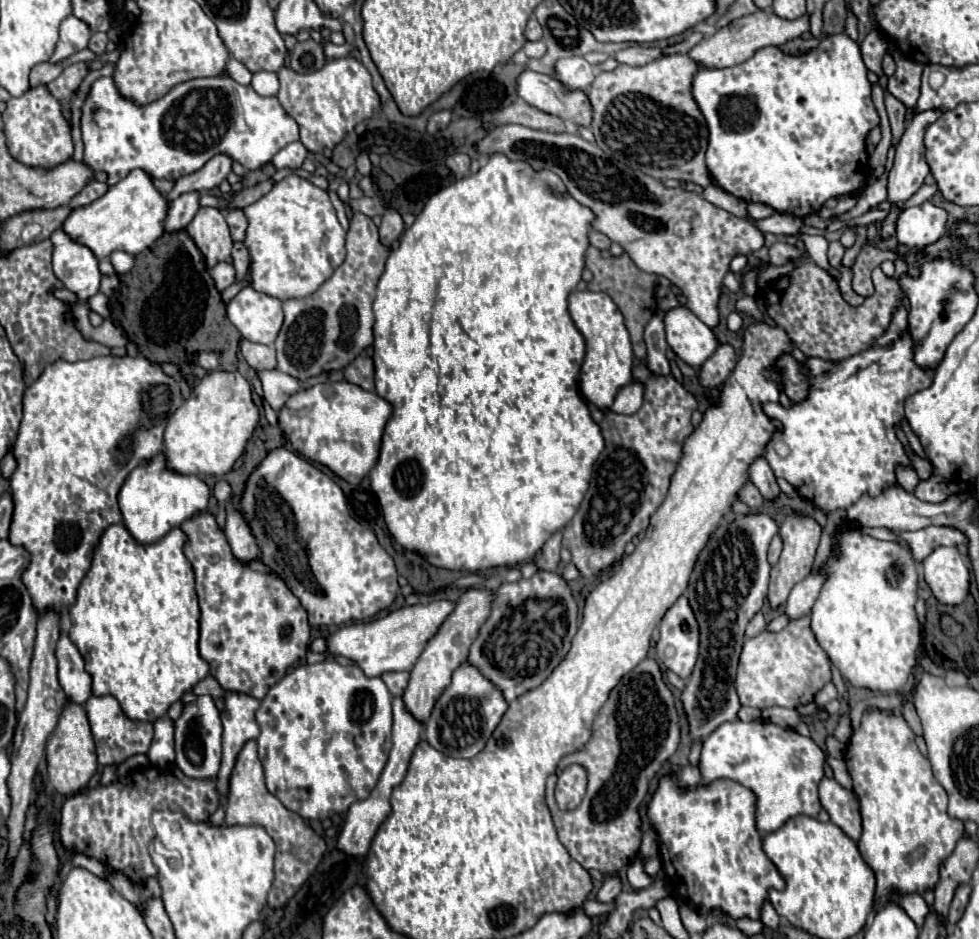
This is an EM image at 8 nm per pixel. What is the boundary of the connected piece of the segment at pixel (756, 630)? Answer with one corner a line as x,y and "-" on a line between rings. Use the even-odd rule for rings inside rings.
757,613
757,615
749,621
745,635
747,635
747,637
755,637
755,635
759,635
761,631
765,631
765,617
763,617
763,613

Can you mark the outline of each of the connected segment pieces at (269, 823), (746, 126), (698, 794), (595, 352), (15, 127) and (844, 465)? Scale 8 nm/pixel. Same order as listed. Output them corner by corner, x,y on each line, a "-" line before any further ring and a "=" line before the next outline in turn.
247,741
237,757
237,763
235,763
231,781
229,781
225,823
227,825
261,825
275,841
275,845
277,845
275,879
273,879
273,887
267,895
267,905
273,911
281,909
301,889
301,885
311,877
311,873
321,863
321,859
327,851
325,839
319,837
297,813
283,807
283,803
267,791
265,777
263,777
263,765
257,757
255,741
=
831,35
819,43
819,47
803,53
803,55
787,55
779,47
765,47
759,49
753,57
747,61
735,65
735,67
725,67
725,69
699,69
699,73
693,79
693,97
699,105
699,109
705,113
705,119
709,123
709,147
707,147
707,167
715,179
715,183
725,189
727,193
743,199
743,201
759,201
775,211
781,213
791,213
795,217
809,217
817,213
825,201
841,195
853,195
853,193
863,193
865,185
870,177
869,154
866,150
867,133
877,127
877,109
871,101
871,83
867,79
867,67
861,61
859,45
851,41
847,35
=
661,779
649,807
647,815
659,833
661,843
661,857
663,857
663,869
667,875
667,887
687,901
691,907
695,907
701,915
709,915
711,909
721,909
733,919
739,917
751,917
759,919
761,905
767,899
767,891
771,887
783,889
785,881
777,873
777,867
765,857
761,849
761,833
755,827
755,797
749,793
749,789
721,779
713,781
709,787
691,787
689,791
681,791
677,787
675,779
=
575,291
569,295
569,313
583,333
587,341
587,355
579,373
579,389
581,395
601,407
609,409
617,397
617,391
631,383
631,365
633,365
633,349
629,341
629,333
623,323
623,315
615,307
613,299
605,293
593,291
=
45,85
31,87
25,95
9,99
7,109
3,111
3,123
11,155
25,165
53,167
73,155
71,129
65,117
61,117
61,105
57,105
57,99
45,89
=
903,335
885,347
865,349
843,361
807,357
803,367
807,369
809,381
809,393
803,401
791,403
789,407
783,407
781,403
763,405
763,413
783,427
777,429
765,445
765,459
771,465
775,477
789,481
801,497
819,505
823,511
847,509
863,493
877,495
881,489
885,489
885,485
897,483
895,465
909,465
909,457
893,427
903,415
905,397
927,389
935,373
931,369
923,371
913,365
913,341
909,341
909,335

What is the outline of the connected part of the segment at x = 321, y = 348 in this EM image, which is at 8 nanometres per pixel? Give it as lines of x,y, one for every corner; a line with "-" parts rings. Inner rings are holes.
353,213
351,227
347,231
347,257
343,265
337,267
313,295
283,301
285,321
275,339
279,371
305,381
323,371
345,369
353,357
373,343
375,319
371,307
387,257
389,249
381,245
377,225
367,215

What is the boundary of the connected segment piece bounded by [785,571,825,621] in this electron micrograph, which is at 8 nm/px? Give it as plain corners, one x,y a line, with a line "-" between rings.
817,571
815,575
805,577
803,581
799,581
791,589
791,593
785,601
785,615
791,621
795,621
795,619
799,619
811,611
813,601
817,599
817,593
821,589
821,581
825,581
825,575
821,571

